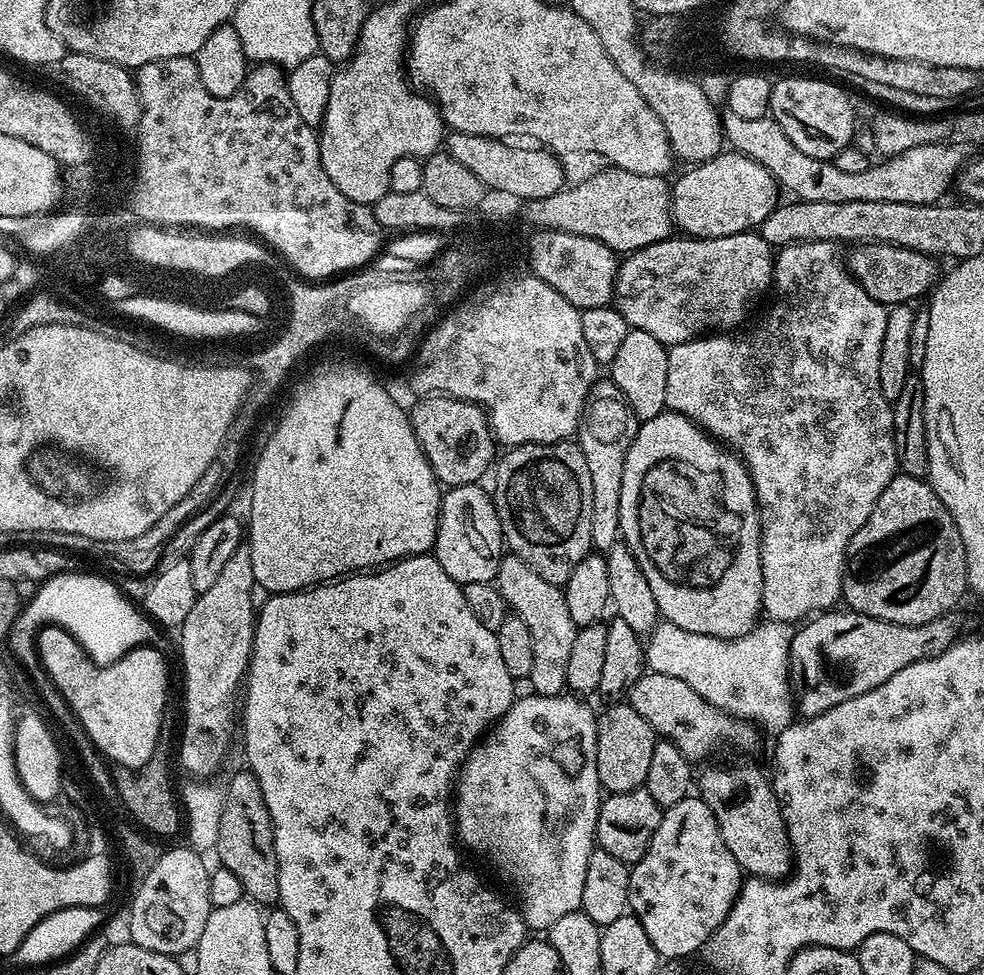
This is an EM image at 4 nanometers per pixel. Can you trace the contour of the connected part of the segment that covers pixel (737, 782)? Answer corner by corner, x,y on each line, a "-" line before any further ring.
728,764
725,768
708,768
698,776
698,795
710,806
726,842
726,850
734,854
741,869
749,877
783,880
794,867
792,843
780,813
780,803
772,789
772,781
756,764

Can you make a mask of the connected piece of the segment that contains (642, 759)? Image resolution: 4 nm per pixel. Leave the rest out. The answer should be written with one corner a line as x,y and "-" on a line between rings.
612,702
607,707
596,718
596,765
600,786
608,794
629,792
644,784
658,737
650,722
627,702

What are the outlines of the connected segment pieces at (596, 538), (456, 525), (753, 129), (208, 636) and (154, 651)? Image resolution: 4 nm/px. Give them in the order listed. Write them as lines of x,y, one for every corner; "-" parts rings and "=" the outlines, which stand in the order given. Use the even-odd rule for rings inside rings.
597,379
584,403
584,412
580,415
578,443
586,458
586,467
590,469
590,538
593,549
600,554
608,553
610,546
614,546
621,539
622,470
626,470
626,454
640,426
641,421
628,409
628,403
622,398
622,390
614,386
612,379
=
479,483
448,488
440,502
440,521
436,531
434,555
438,566
460,585
495,581
506,552
504,531
496,513
496,502
480,489
=
725,111
722,116
724,139
735,151
746,158
754,158
776,179
777,185
789,192
789,197
804,202
898,202
933,204
945,199
948,188
956,183
960,169
966,163
965,145
955,142
937,142
914,146
897,156
889,156
871,168
849,174
840,170
831,160
810,158
786,138
782,126
771,115
762,118
738,118
=
241,546
234,550
234,554
230,554
230,562
226,562
226,567
219,572
210,590
197,595
190,614
186,614
184,623
178,629
180,664
184,667
184,712
182,711
182,731
178,736
178,756
180,752
180,764
192,775
189,777
215,777
212,775
224,764
224,755
232,740
232,714
235,708
237,711
238,691
248,670
248,660
252,656
257,614
252,603
252,591
256,587
254,566
250,566
250,550
247,546
=
55,626
43,627
36,637
34,652
41,661
48,663
48,672
56,675
57,682
62,682
64,694
72,699
72,704
78,706
80,719
79,727
90,734
103,753
112,752
112,757
125,762
138,762
144,760
148,752
154,752
156,740
159,738
160,720
166,713
164,703
168,700
168,664
159,652
159,647
145,646
131,648
125,656
111,662
101,663
101,668
84,653
84,648
75,640
73,633
66,628

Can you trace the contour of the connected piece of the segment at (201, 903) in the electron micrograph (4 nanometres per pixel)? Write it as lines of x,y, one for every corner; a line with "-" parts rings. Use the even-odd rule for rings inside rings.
191,847
172,848
165,856
157,855
151,868
143,873
144,881
132,900
132,913
128,916
128,932
131,943
158,954
179,958
186,950
195,948
202,930
206,927
206,918
212,912
210,886
208,885
209,865
204,865
199,855

